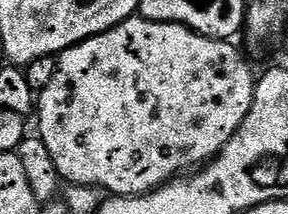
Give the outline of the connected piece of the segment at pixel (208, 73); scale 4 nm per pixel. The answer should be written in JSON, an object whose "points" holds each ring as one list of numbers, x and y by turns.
{"points":[[141,16,127,18,111,30,103,34,97,34,86,38,83,42,77,42,57,55,58,67,56,76,48,83,36,98,36,119,38,118,38,134,50,153,50,162,58,169,58,174,66,178,67,183,74,183,87,187,98,187,114,196,133,196,136,194,149,194,157,190,159,186,165,186,167,182,179,177,183,172,193,171,216,157,232,140,232,136,244,124,244,116,252,108,254,99,254,84,256,73,246,63,246,58,234,47,235,43,221,38,205,38,195,30,189,30,187,26,181,26,175,22,153,22]]}

